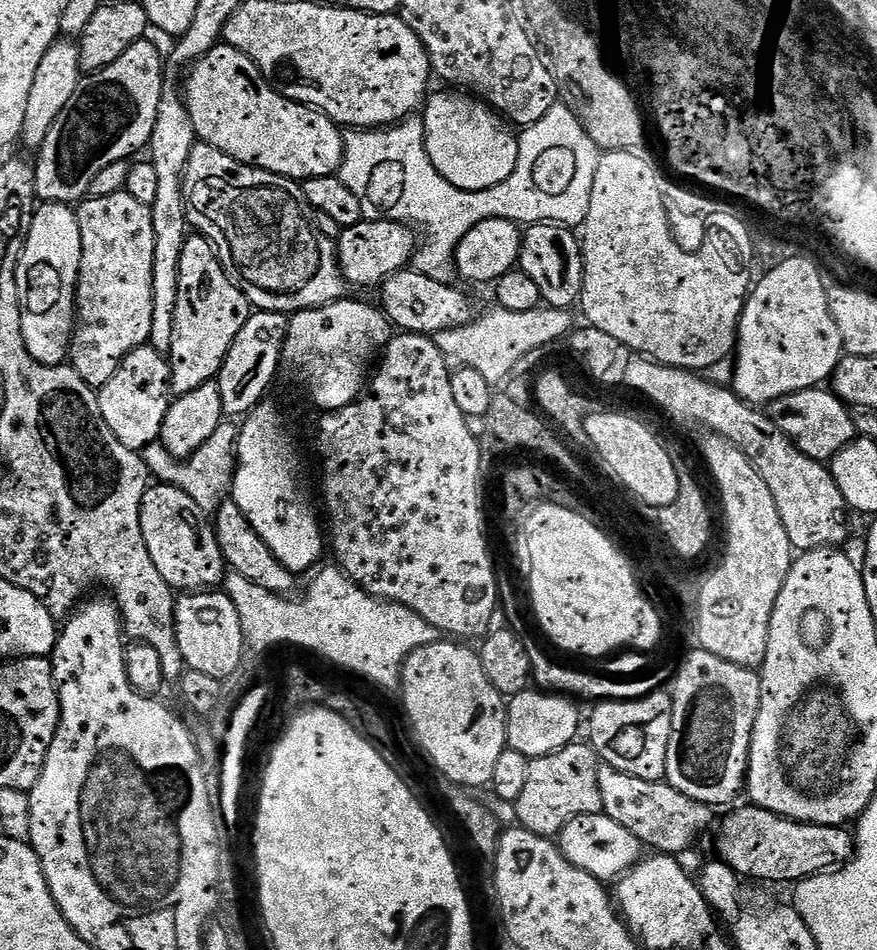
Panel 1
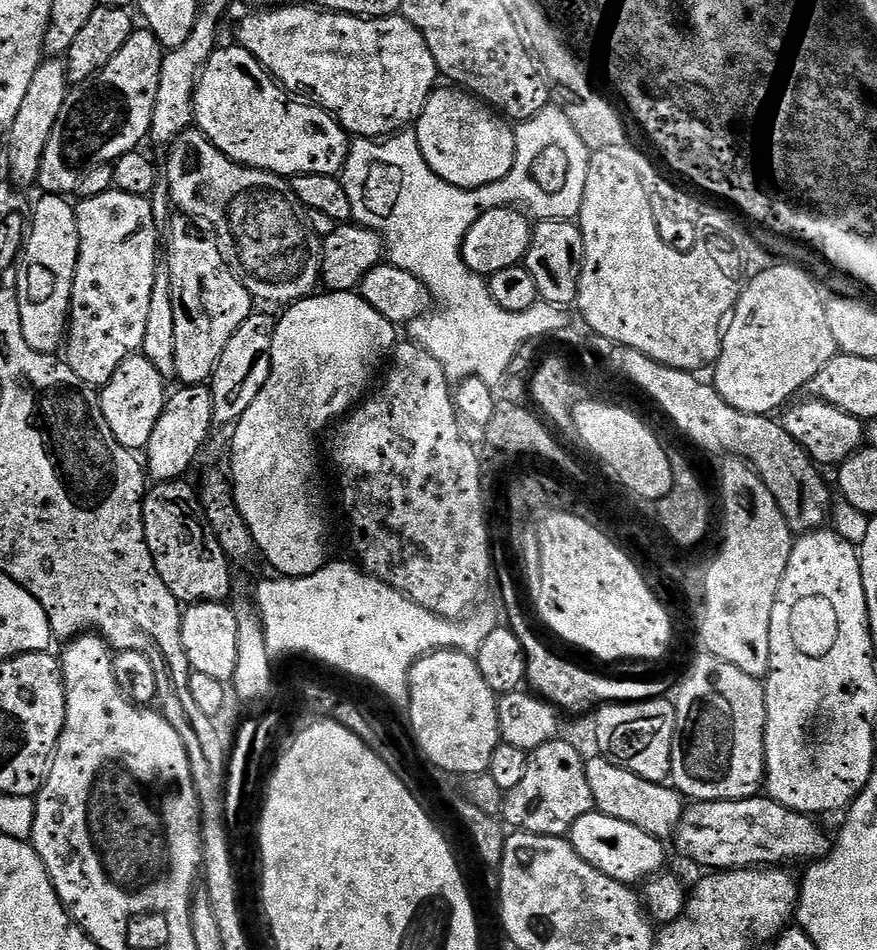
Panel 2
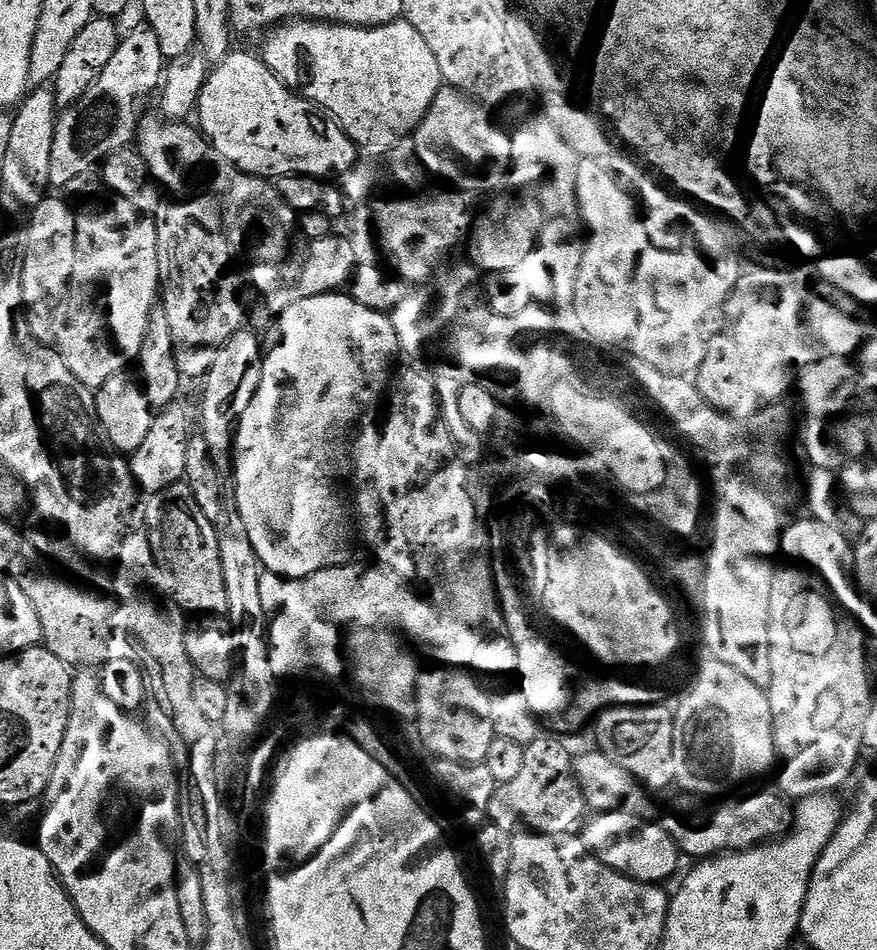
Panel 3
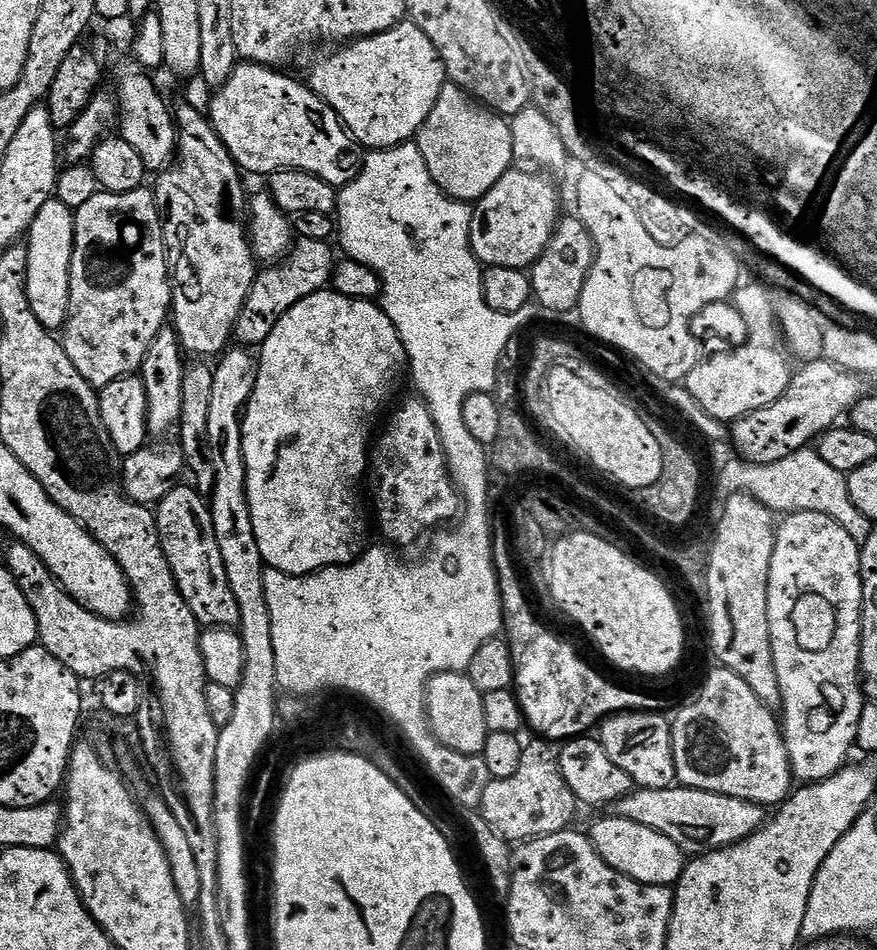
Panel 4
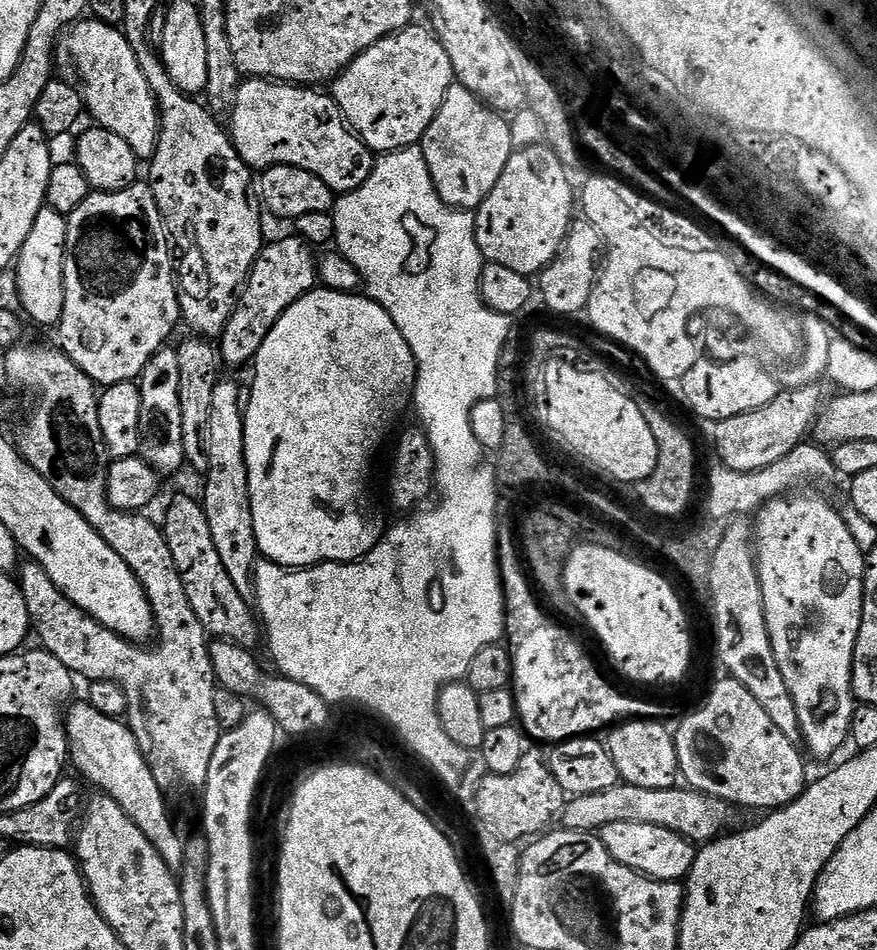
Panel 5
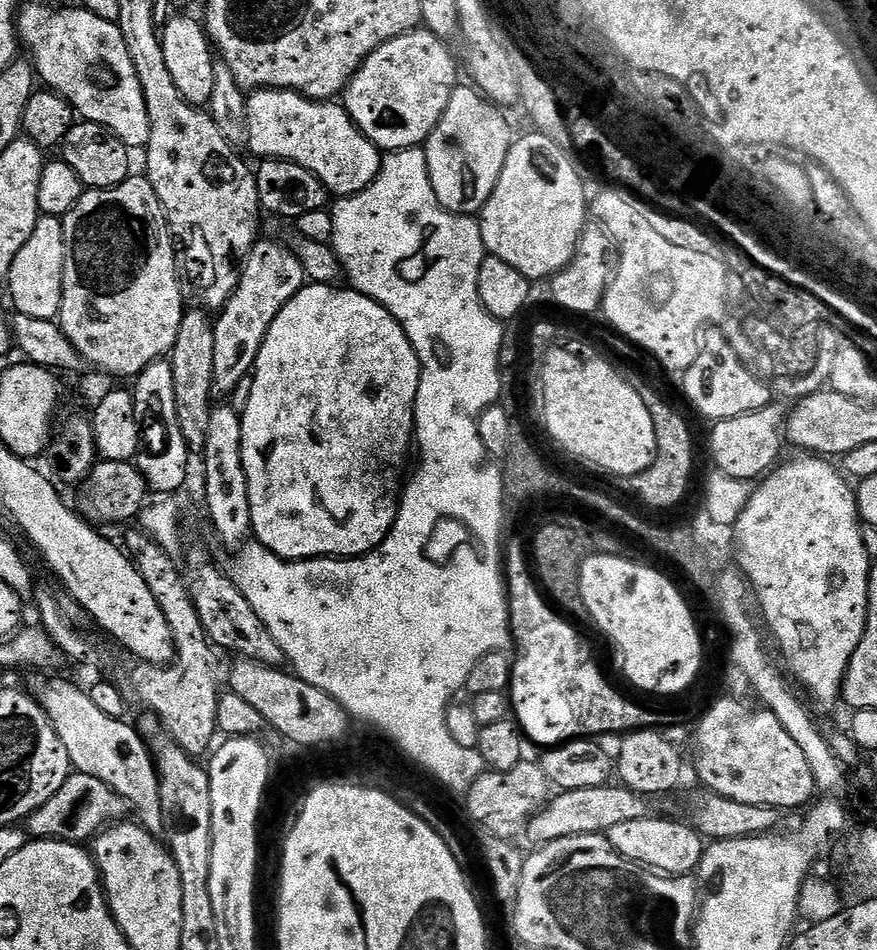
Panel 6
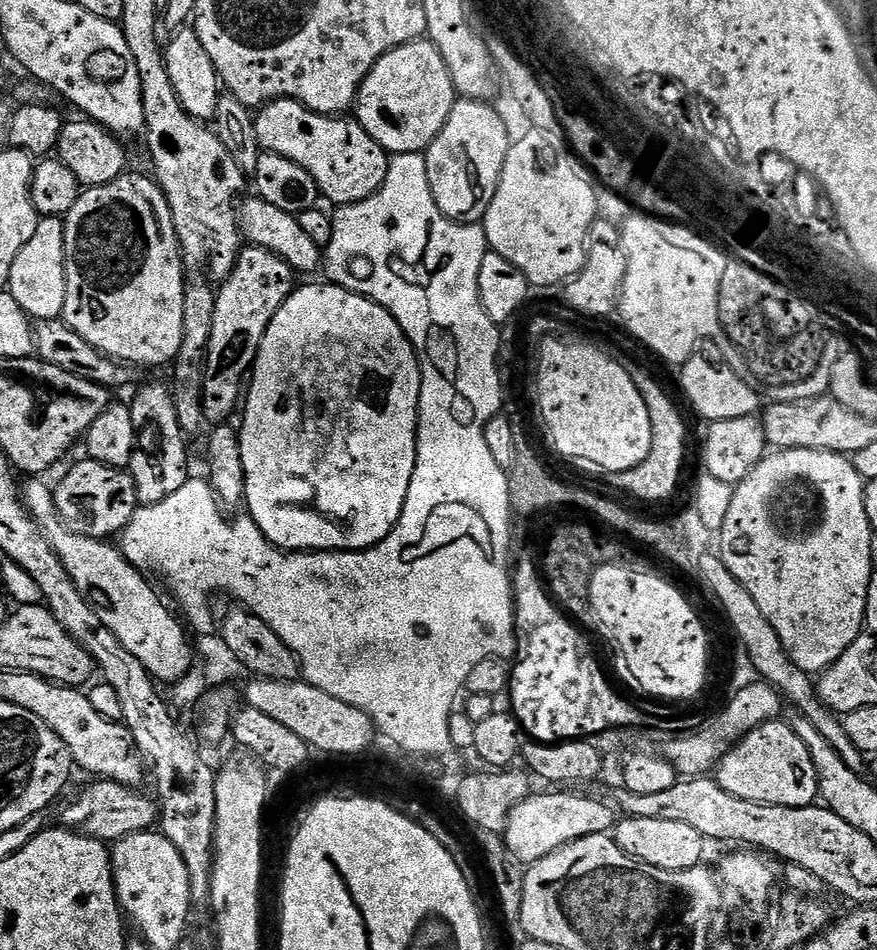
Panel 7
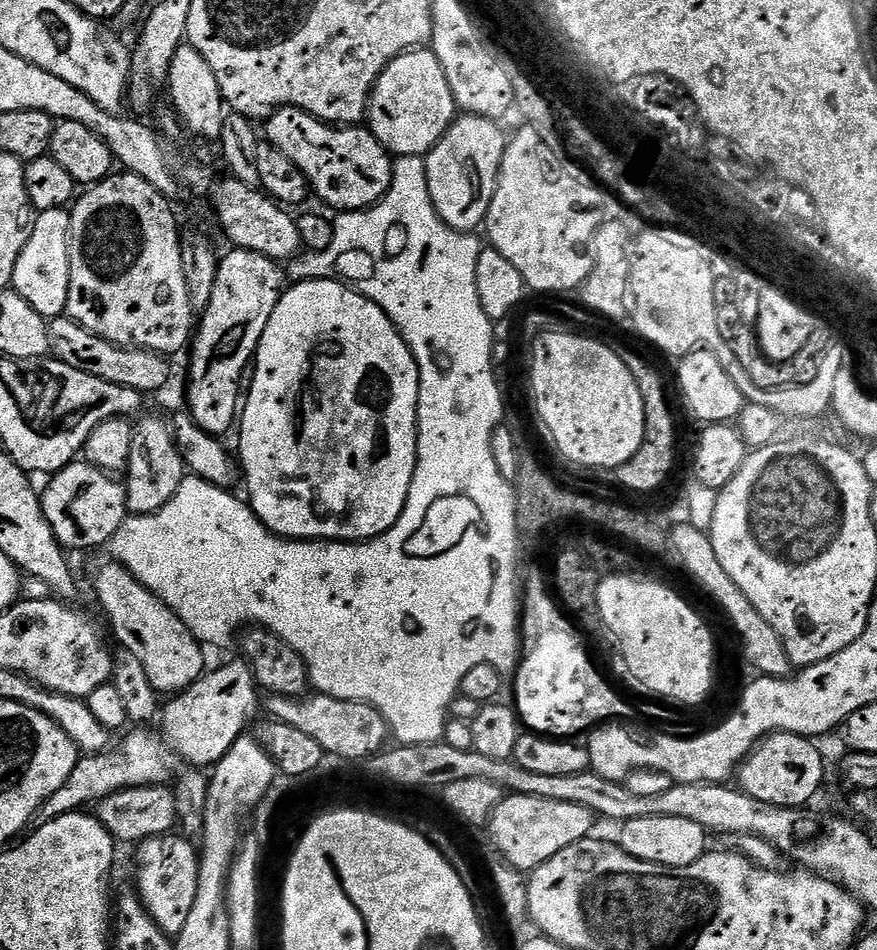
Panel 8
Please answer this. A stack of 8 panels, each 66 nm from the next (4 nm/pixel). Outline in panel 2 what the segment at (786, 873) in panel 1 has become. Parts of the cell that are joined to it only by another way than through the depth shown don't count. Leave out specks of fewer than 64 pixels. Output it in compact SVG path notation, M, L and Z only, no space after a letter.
M757 794L745 800L702 800L687 805L674 837L674 844L680 847L684 856L689 856L704 870L731 870L733 868L767 868L769 866L792 866L795 860L815 862L823 860L832 850L833 841L828 840L819 819L795 812L767 794Z

